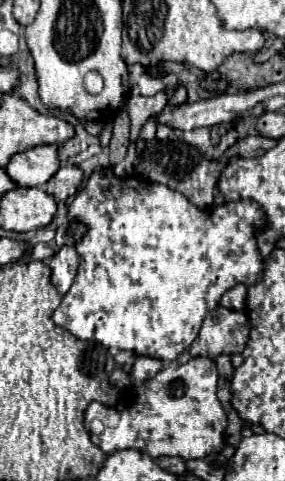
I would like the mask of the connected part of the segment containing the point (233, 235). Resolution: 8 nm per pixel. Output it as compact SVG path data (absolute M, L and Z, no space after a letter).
M98 167L92 173L86 187L68 209L68 219L86 223L88 235L76 245L82 259L76 281L62 297L52 319L78 339L94 339L106 349L124 349L142 357L174 363L182 351L190 349L206 313L218 307L220 297L228 289L240 283L252 287L262 281L264 263L258 251L256 233L268 225L266 215L252 199L200 209L168 187L148 183L136 175L118 179L112 171L102 177L100 171L102 169Z

